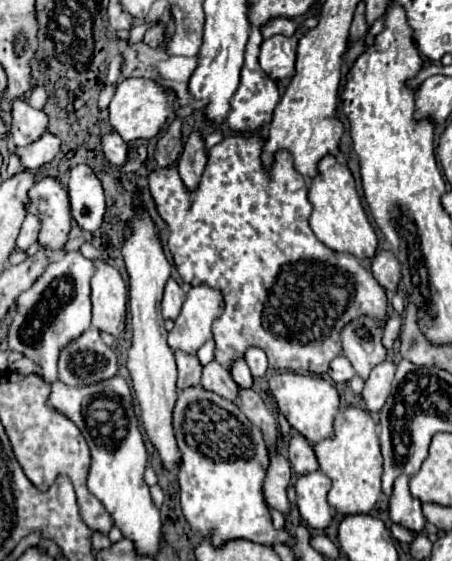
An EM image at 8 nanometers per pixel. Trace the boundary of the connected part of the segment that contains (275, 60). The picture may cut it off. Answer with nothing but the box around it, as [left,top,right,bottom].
[259,16,318,80]

